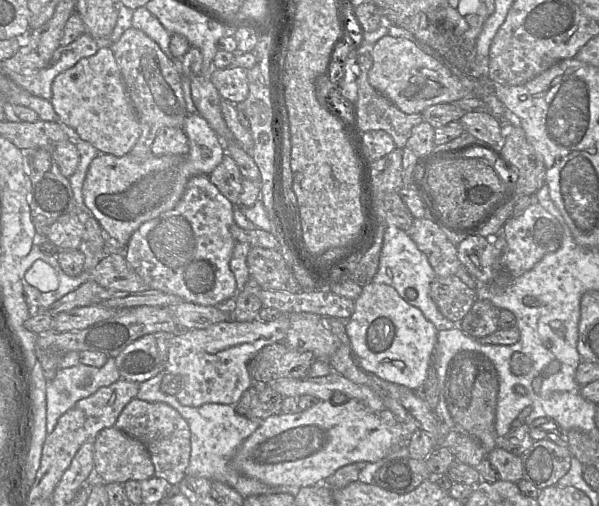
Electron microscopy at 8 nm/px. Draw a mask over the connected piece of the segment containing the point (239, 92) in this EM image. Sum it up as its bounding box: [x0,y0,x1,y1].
[210,67,249,103]

